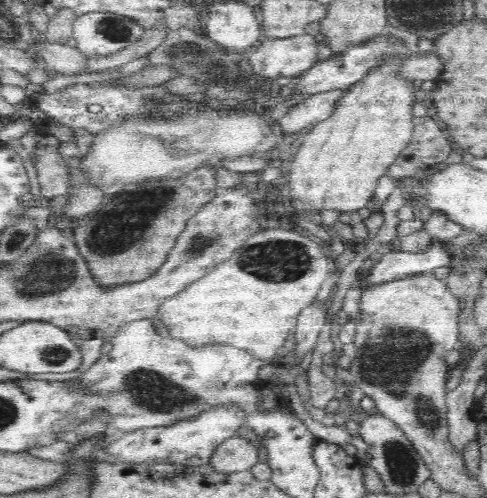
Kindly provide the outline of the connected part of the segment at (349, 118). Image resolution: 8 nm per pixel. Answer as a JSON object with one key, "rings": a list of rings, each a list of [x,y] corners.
{"rings":[[[391,57],[372,68],[363,80],[357,81],[345,90],[332,116],[311,126],[293,150],[288,152],[289,188],[295,208],[318,212],[321,208],[351,212],[367,206],[379,178],[388,172],[388,168],[411,142],[413,136],[413,104],[417,102],[415,90],[419,83],[407,77],[399,77],[397,72],[403,62],[401,57]]]}

